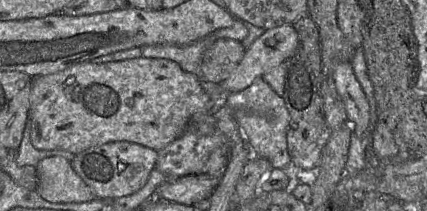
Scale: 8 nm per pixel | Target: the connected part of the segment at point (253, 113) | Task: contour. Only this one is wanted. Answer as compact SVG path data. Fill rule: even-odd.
M263 77L257 78L242 91L226 94L219 106L226 106L233 111L242 136L254 157L267 159L275 169L291 169L292 157L287 144L289 112L283 96L277 94Z

